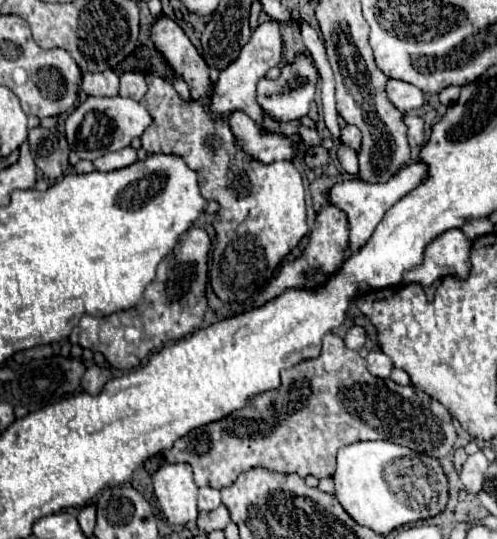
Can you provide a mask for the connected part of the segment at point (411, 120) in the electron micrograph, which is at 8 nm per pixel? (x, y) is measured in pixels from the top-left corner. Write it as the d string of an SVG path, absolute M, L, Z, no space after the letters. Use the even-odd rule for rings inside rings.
M406 116L408 122L408 142L410 146L422 146L424 142L424 120L420 116Z

